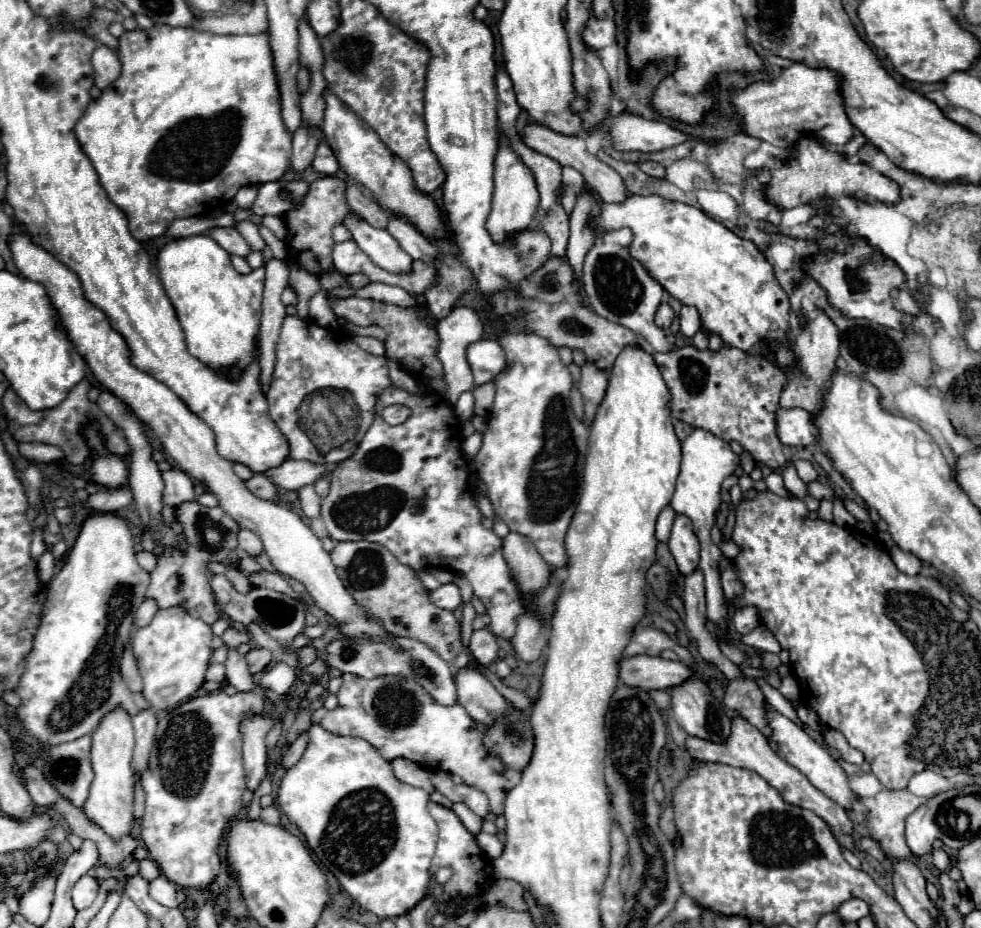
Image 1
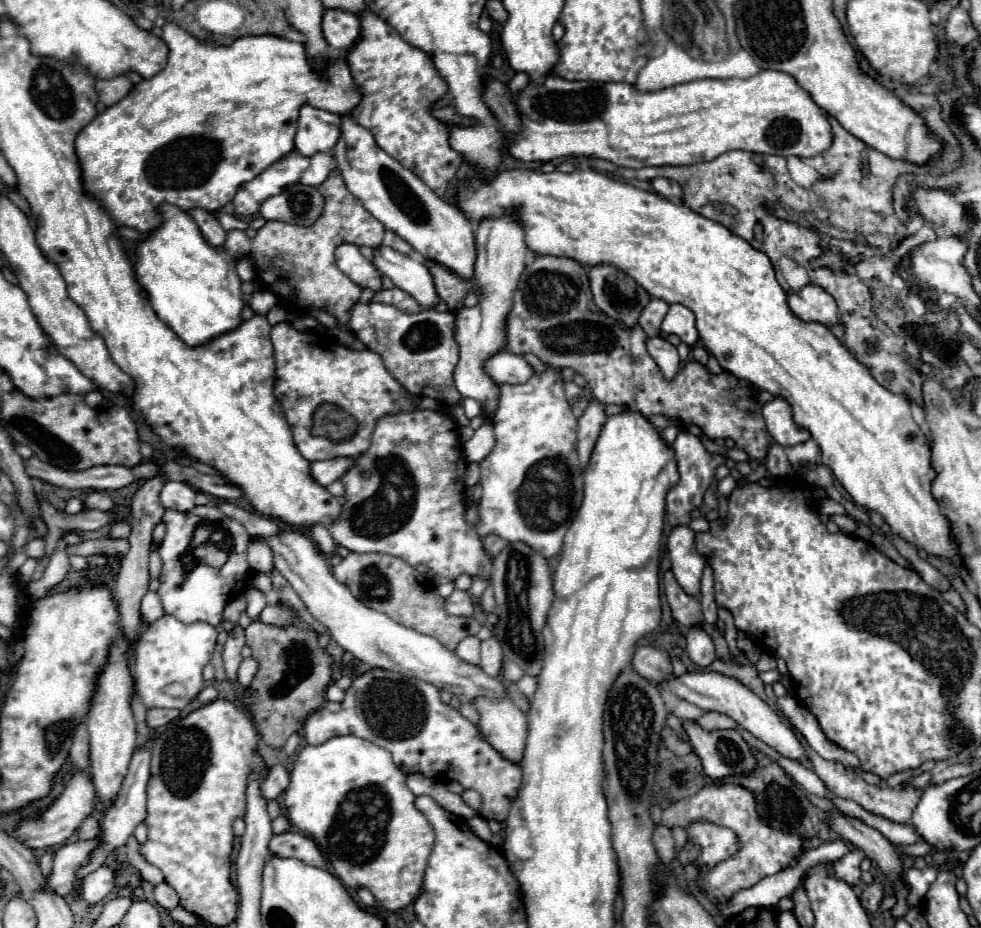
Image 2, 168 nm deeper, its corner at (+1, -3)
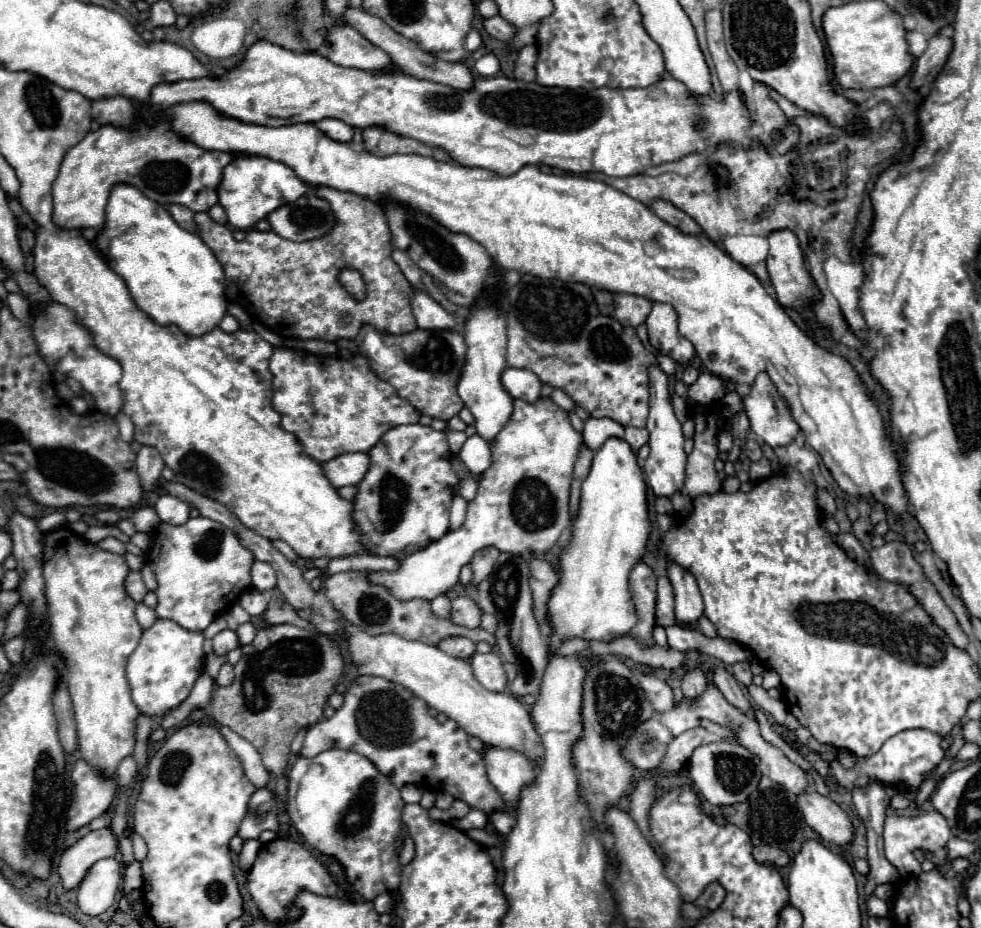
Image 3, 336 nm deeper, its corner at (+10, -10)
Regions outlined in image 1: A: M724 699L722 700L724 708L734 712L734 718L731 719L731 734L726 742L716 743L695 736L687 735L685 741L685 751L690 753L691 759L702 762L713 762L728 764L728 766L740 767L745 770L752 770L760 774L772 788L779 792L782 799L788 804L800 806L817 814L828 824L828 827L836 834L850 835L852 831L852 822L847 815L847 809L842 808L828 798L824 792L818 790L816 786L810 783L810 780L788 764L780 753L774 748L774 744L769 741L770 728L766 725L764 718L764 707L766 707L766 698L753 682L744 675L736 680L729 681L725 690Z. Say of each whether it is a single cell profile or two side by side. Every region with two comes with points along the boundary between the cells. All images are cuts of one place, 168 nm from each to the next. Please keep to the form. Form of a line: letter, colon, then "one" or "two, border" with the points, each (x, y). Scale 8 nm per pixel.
A: two, border (734, 717), (743, 717), (768, 737)

